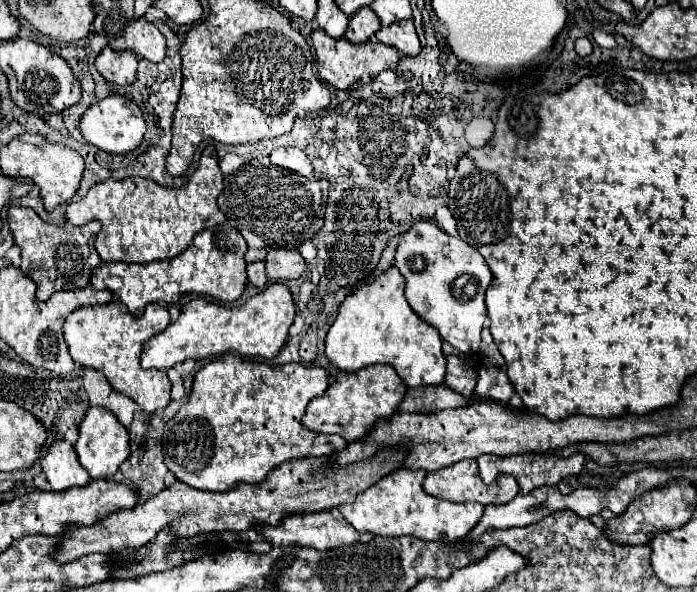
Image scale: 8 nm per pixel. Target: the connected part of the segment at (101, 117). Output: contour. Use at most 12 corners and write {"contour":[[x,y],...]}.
{"contour":[[114,93],[82,115],[82,137],[124,155],[142,143],[140,107]]}

